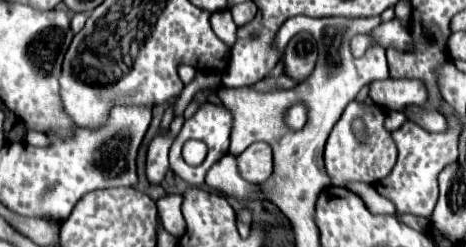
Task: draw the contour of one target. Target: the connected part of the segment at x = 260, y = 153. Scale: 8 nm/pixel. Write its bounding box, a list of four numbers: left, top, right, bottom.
[237,143,273,183]

